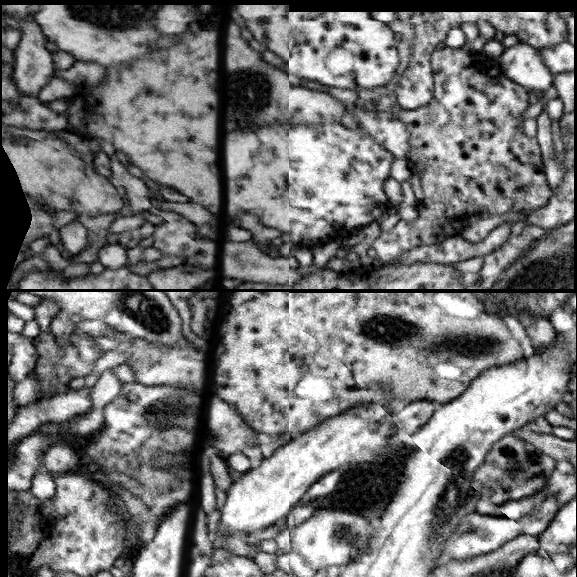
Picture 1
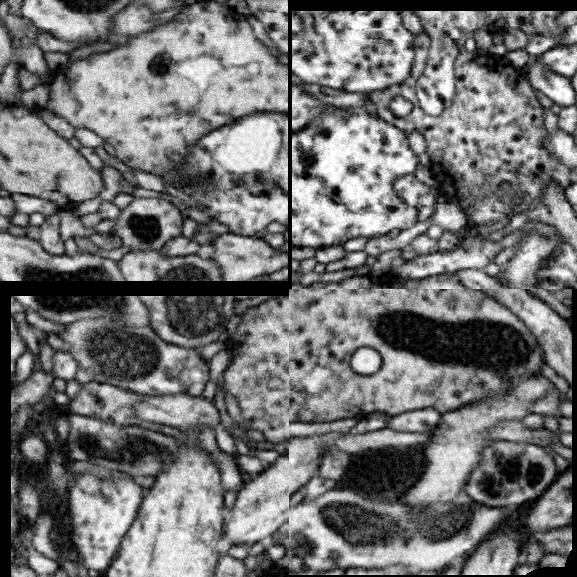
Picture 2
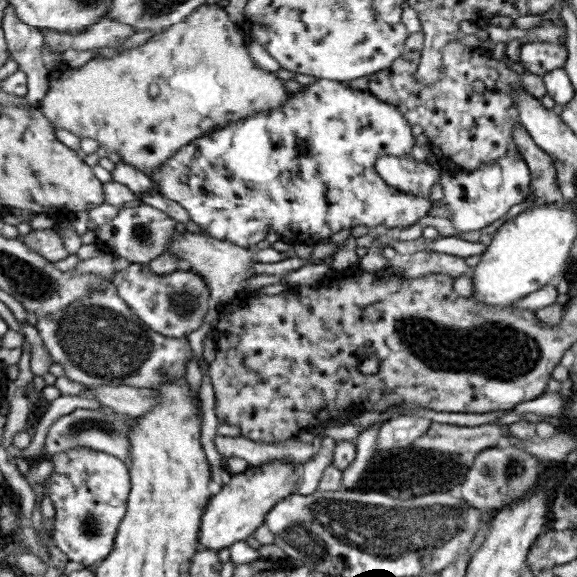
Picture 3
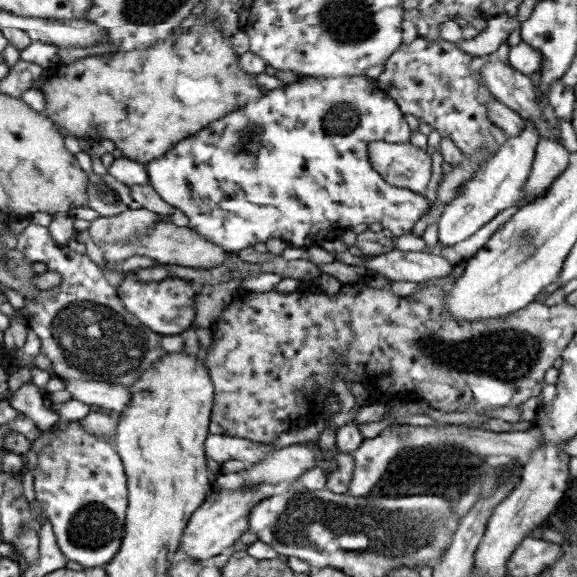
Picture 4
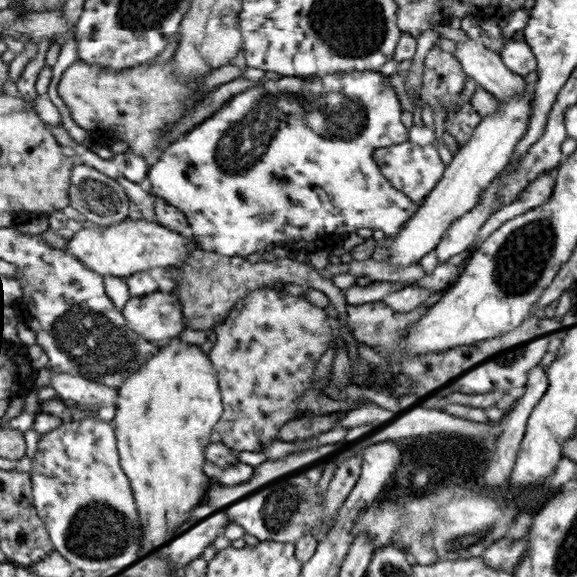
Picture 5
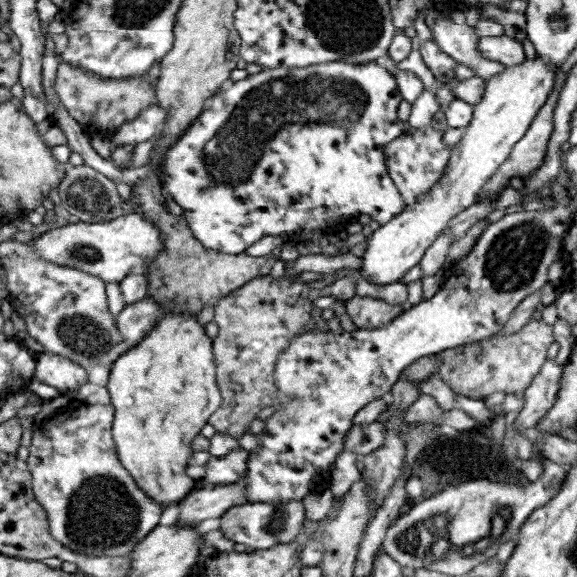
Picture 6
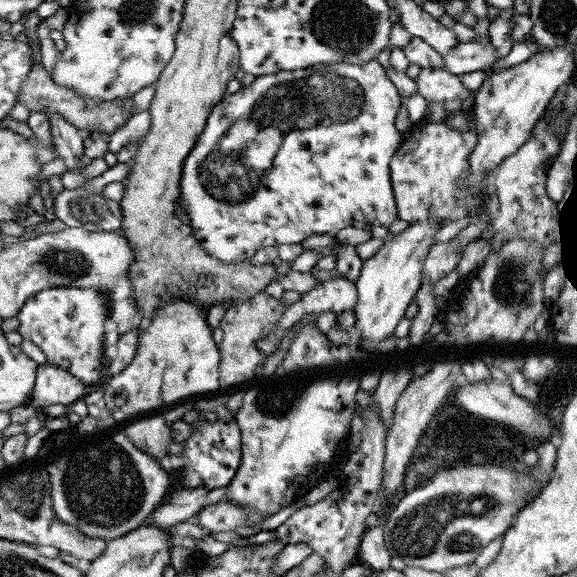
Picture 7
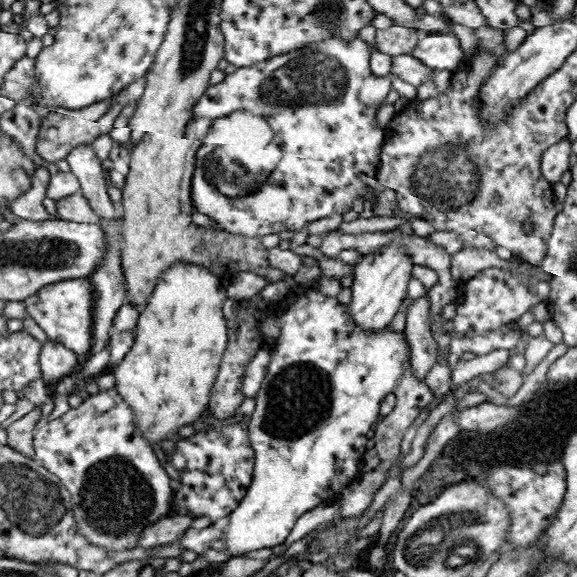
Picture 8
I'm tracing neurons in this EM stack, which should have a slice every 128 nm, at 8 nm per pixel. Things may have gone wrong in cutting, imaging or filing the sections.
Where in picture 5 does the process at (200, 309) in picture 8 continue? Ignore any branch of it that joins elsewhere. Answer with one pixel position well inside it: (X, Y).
(165, 417)

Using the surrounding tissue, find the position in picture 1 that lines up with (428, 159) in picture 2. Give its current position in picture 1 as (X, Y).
(405, 154)

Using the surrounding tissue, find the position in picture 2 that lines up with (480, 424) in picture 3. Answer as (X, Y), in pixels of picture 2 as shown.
(475, 421)

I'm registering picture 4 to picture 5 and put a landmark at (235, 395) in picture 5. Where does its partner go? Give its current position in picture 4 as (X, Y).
(231, 387)

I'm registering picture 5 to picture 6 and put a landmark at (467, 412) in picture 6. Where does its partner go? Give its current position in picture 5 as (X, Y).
(462, 401)

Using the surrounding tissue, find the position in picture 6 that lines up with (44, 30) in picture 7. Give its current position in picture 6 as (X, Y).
(43, 25)

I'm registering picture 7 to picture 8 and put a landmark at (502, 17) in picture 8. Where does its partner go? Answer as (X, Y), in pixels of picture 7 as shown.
(512, 26)

